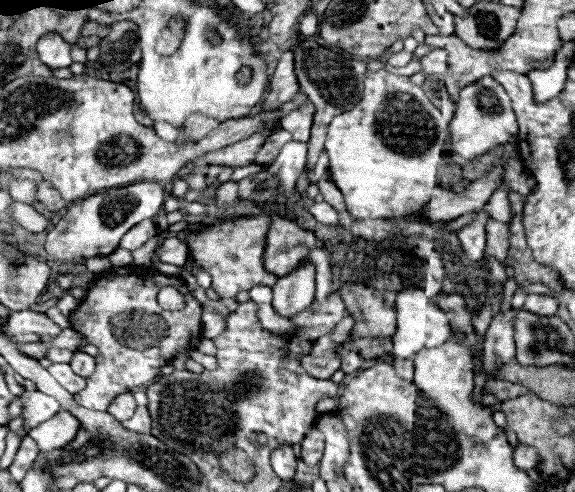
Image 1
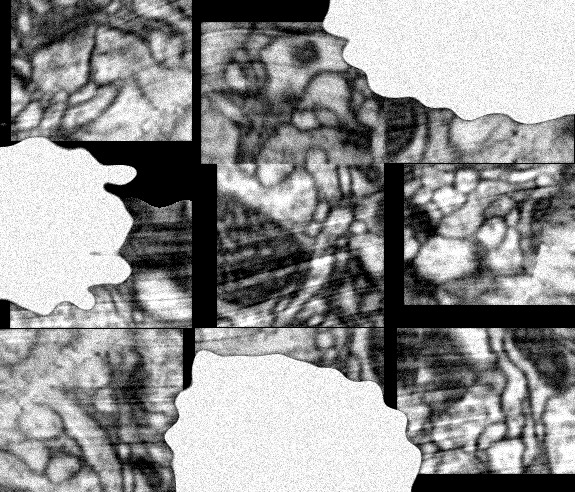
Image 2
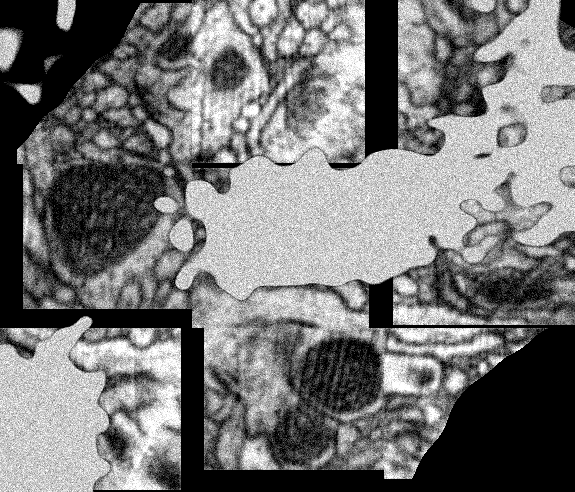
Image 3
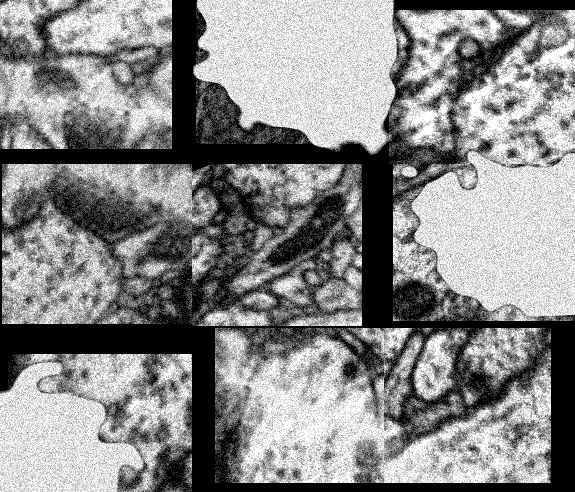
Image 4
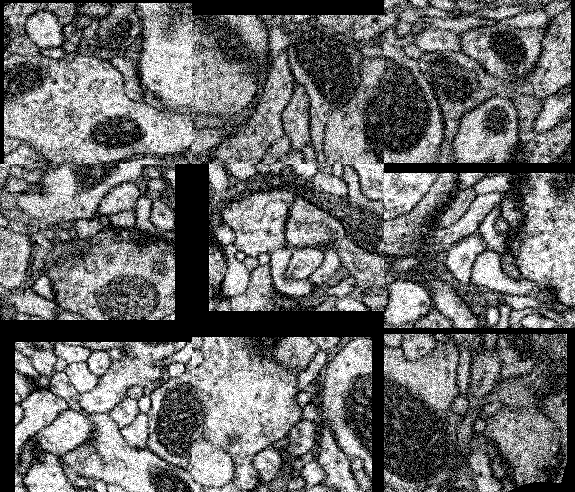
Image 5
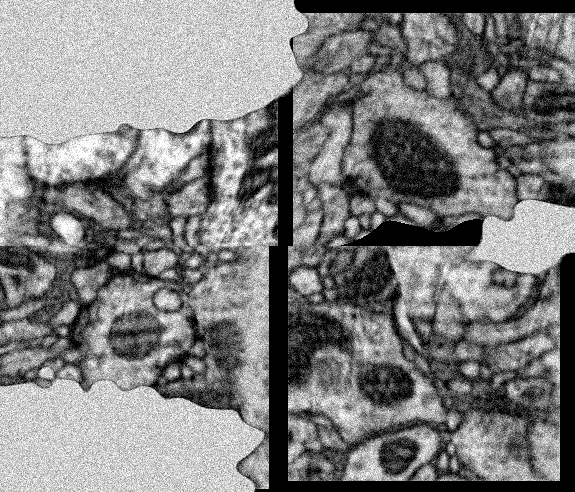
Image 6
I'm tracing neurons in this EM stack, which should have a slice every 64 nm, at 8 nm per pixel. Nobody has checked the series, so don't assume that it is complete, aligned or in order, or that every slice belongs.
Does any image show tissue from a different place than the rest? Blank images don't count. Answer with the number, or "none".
4

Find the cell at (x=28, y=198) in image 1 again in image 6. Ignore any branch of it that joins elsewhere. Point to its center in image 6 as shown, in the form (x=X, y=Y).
(x=300, y=430)

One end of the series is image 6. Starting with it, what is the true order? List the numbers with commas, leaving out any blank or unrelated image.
6, 1, 5, 2, 3

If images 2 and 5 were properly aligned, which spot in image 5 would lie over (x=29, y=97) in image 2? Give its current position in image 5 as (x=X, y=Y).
(x=233, y=260)

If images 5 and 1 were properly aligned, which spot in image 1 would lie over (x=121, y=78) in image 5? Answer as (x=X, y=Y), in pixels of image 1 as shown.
(x=126, y=96)

